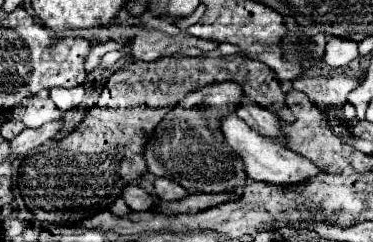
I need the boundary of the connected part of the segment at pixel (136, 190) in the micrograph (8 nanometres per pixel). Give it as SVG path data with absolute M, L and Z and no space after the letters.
M125 184L123 186L123 192L121 192L121 198L127 202L127 206L135 212L141 212L141 210L151 210L153 206L153 198L151 194L147 194L141 186L137 184Z

